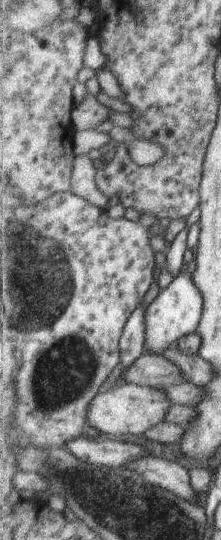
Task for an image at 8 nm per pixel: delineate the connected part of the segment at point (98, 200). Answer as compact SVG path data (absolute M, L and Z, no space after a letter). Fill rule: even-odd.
M88 155L86 157L76 157L73 169L72 190L79 197L84 197L92 205L100 209L110 208L108 197L100 192L96 183L99 163L92 161Z

